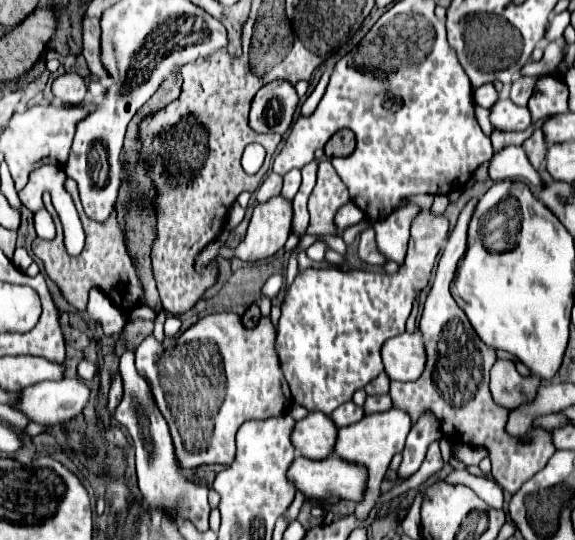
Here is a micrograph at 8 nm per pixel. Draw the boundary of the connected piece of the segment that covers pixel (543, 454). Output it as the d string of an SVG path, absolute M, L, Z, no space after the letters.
M471 200L463 208L457 226L449 234L449 244L439 260L435 282L419 320L419 334L423 334L423 344L427 350L427 368L423 370L423 376L419 376L419 380L415 382L391 382L389 396L393 400L393 408L407 410L407 414L411 414L413 424L419 420L419 416L431 412L439 420L441 432L449 442L487 448L493 464L491 476L505 492L515 494L515 490L519 490L523 482L543 470L543 466L555 454L555 446L551 444L549 432L541 428L527 432L533 438L531 444L523 444L505 432L509 410L497 406L489 392L489 370L497 360L495 350L481 342L465 312L459 308L449 292L457 262L465 254L467 226L475 204L477 200Z

